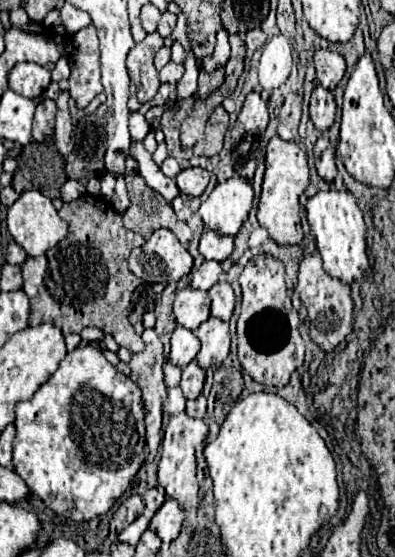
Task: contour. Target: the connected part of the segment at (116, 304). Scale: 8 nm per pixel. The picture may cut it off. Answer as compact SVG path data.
M86 193L72 203L64 203L58 213L68 223L66 239L48 255L27 257L22 263L22 291L30 299L28 323L54 321L64 333L80 333L92 325L104 329L130 353L142 351L144 343L128 321L130 297L140 285L140 279L128 269L128 255L138 237L124 227L122 215L102 197Z

